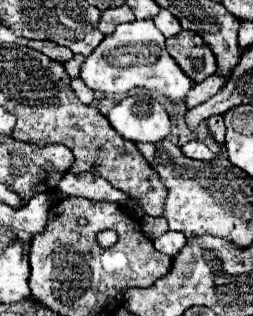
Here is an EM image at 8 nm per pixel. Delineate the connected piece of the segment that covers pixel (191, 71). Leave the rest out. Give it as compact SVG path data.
M182 30L180 34L168 38L166 50L194 82L200 82L216 72L216 56L202 42L202 36L194 32Z

